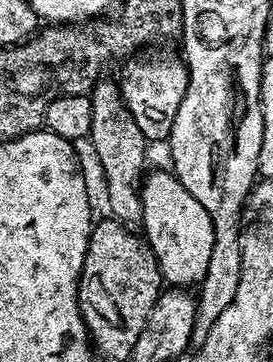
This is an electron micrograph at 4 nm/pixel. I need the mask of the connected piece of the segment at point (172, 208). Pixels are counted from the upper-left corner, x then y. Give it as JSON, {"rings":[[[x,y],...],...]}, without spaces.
{"rings":[[[158,169],[147,172],[142,186],[141,226],[146,227],[145,236],[158,260],[163,282],[170,287],[197,286],[208,271],[208,259],[212,256],[212,219],[200,202],[188,195],[186,188],[173,172]]]}

